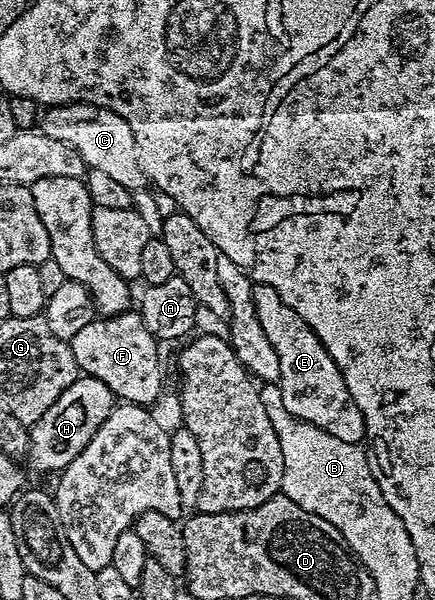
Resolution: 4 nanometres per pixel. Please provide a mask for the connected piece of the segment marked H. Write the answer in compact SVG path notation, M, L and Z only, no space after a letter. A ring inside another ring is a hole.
M78 376L75 383L67 387L59 399L47 409L46 414L30 426L27 462L39 473L61 472L83 451L116 403L115 395L102 380Z

